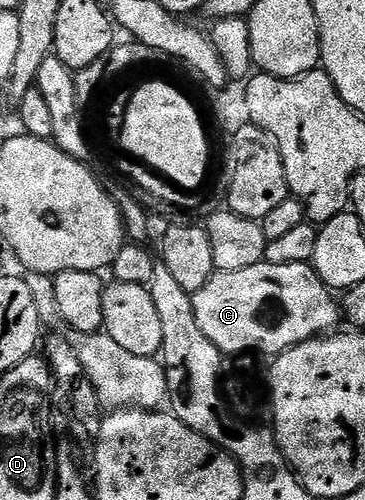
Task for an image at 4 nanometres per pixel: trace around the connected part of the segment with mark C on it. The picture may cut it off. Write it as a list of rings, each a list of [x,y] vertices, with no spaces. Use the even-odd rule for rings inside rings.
[[[264,260],[253,268],[241,268],[241,272],[221,270],[212,274],[205,288],[193,296],[193,316],[197,316],[197,328],[201,328],[201,332],[205,332],[205,336],[209,336],[209,340],[224,355],[258,352],[260,355],[278,356],[289,347],[307,342],[310,338],[330,335],[338,327],[335,325],[339,318],[341,322],[341,306],[336,295],[320,280],[314,265],[305,262],[269,264]]]

